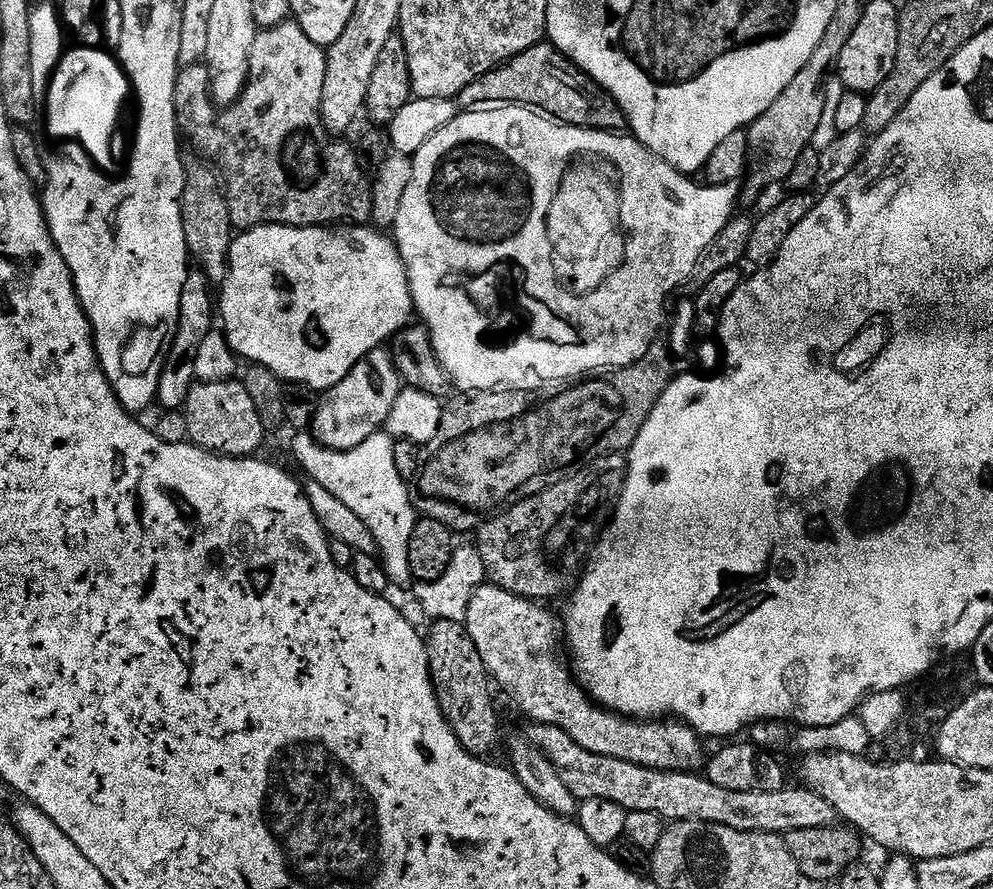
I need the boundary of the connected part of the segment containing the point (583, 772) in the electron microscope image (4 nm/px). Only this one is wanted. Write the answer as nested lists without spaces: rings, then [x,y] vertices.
[[[533,723],[530,739],[537,748],[545,753],[554,766],[559,768],[561,778],[566,782],[570,794],[583,802],[602,798],[606,802],[614,802],[622,806],[625,812],[647,810],[650,814],[658,814],[665,822],[710,822],[718,826],[730,826],[730,830],[743,832],[774,832],[787,834],[794,830],[814,830],[815,828],[831,828],[838,817],[834,806],[826,802],[810,788],[803,786],[785,786],[782,790],[726,790],[722,786],[714,786],[707,775],[694,772],[663,772],[646,766],[634,766],[634,762],[622,762],[618,758],[602,758],[602,754],[590,754],[590,750],[582,750],[566,730],[558,730],[556,726]]]

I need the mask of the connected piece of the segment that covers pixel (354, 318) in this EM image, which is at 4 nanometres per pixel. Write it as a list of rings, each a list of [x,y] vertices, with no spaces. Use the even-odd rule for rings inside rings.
[[[259,224],[256,228],[241,231],[235,237],[228,251],[228,271],[225,272],[218,288],[218,320],[224,323],[222,333],[228,340],[229,347],[241,361],[248,364],[260,364],[266,370],[280,377],[288,384],[303,384],[313,390],[327,390],[338,386],[350,370],[366,354],[375,348],[387,345],[398,332],[409,327],[411,316],[414,316],[412,291],[408,285],[408,271],[404,259],[396,248],[396,241],[391,235],[383,236],[383,231],[372,226],[313,226],[310,228],[291,228],[285,224]]]

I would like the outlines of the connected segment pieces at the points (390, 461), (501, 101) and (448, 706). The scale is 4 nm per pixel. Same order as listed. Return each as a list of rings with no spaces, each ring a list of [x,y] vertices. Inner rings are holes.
[[[297,431],[292,437],[292,456],[300,463],[307,479],[318,482],[325,490],[330,490],[334,498],[339,498],[349,510],[354,510],[376,539],[376,550],[380,563],[384,565],[389,584],[397,584],[407,589],[413,583],[410,570],[410,534],[418,513],[414,507],[414,496],[406,480],[399,476],[394,464],[396,441],[387,431],[376,432],[362,446],[354,450],[330,450],[322,446],[311,431]],[[408,486],[408,488],[407,488]]]
[[[548,42],[535,44],[507,64],[501,64],[482,78],[470,82],[470,86],[460,91],[458,104],[464,110],[472,110],[477,106],[519,104],[539,110],[561,124],[569,124],[575,128],[593,128],[596,132],[616,132],[626,124],[624,111],[618,106],[616,99]]]
[[[437,620],[428,632],[426,647],[428,669],[432,675],[438,706],[450,730],[454,730],[458,742],[470,755],[487,757],[487,752],[494,751],[500,740],[500,716],[492,701],[493,685],[488,671],[482,658],[478,658],[478,646],[474,646],[463,623]]]

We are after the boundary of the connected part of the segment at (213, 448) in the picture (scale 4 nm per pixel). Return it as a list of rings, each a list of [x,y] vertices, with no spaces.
[[[239,379],[193,384],[182,411],[188,427],[188,440],[205,452],[252,458],[264,444],[266,430],[258,418],[258,410],[254,410],[254,401]]]

